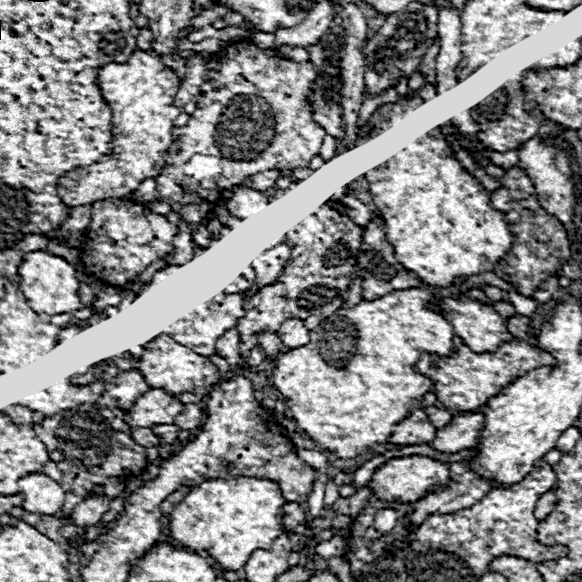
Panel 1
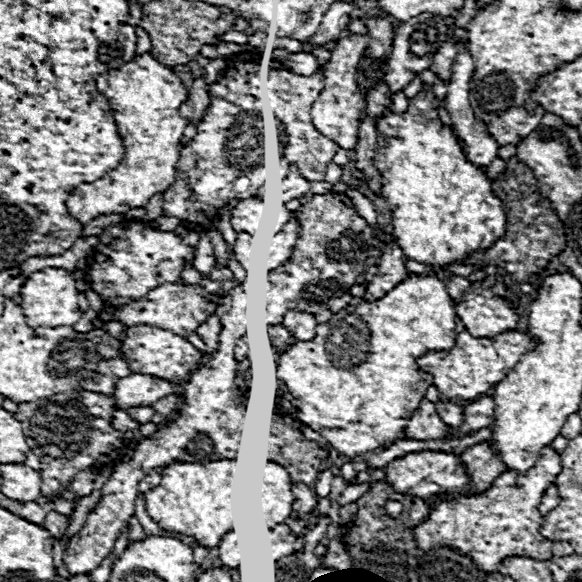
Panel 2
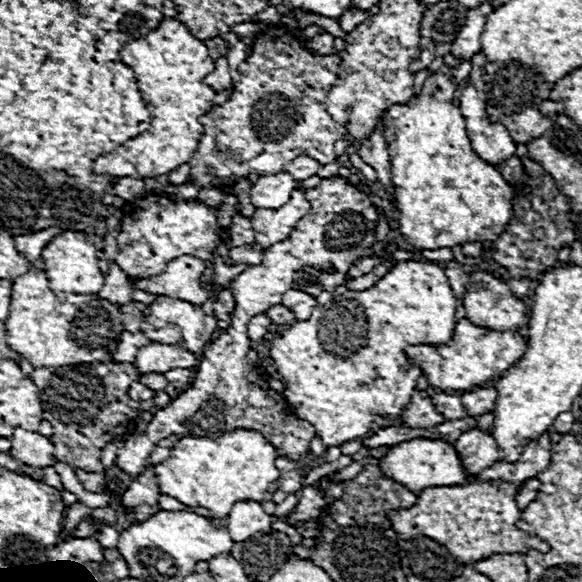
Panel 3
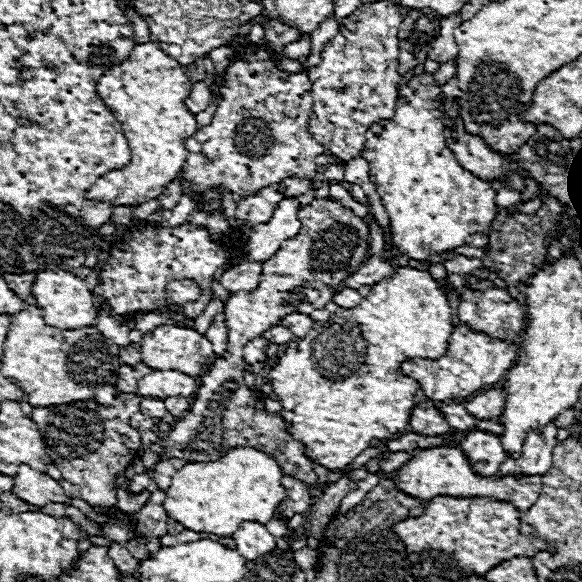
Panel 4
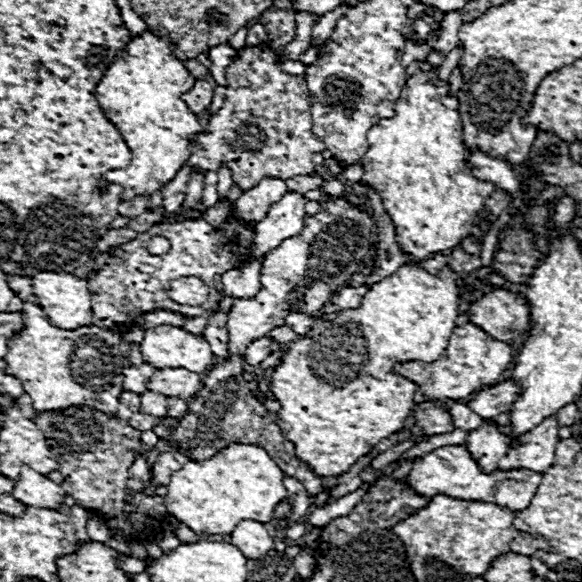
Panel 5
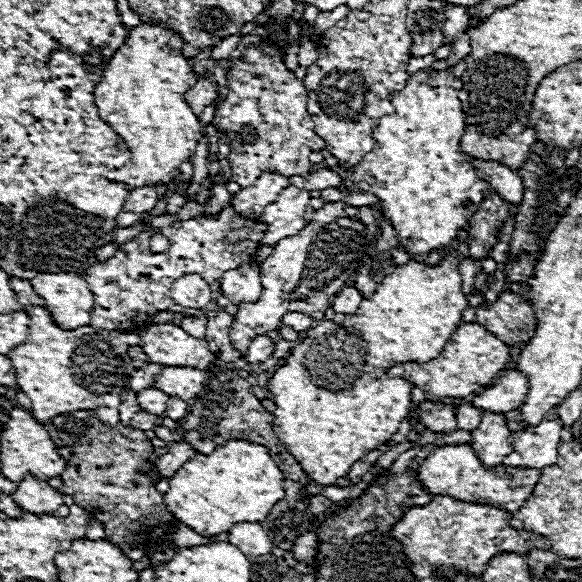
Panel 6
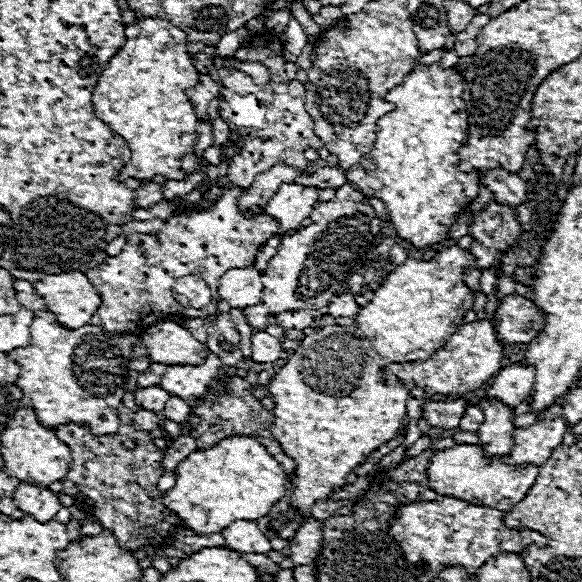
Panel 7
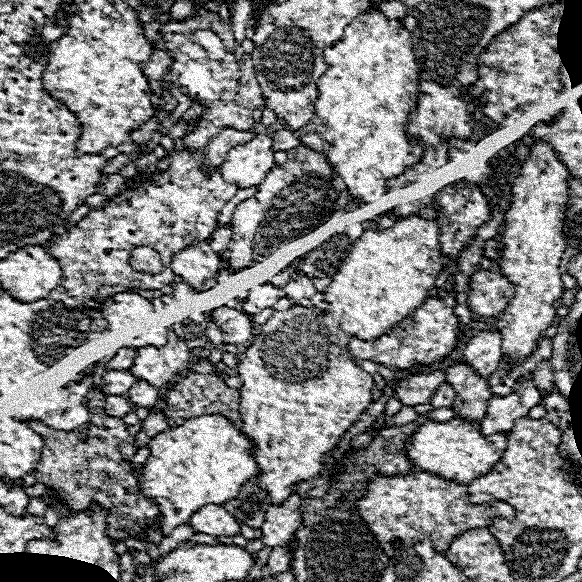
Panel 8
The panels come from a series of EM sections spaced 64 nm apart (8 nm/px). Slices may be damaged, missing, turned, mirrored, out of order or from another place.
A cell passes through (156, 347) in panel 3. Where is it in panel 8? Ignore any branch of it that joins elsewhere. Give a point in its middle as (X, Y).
(158, 366)

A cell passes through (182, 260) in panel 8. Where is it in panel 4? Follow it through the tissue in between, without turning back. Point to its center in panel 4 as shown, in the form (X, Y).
(245, 277)

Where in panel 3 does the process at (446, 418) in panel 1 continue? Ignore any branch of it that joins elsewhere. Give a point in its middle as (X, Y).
(447, 405)

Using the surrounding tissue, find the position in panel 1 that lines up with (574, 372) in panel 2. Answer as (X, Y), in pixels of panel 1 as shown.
(578, 388)

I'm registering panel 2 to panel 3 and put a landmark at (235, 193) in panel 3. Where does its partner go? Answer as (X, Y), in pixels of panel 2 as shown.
(215, 217)

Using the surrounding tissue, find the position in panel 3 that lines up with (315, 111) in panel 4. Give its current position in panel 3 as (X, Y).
(336, 93)

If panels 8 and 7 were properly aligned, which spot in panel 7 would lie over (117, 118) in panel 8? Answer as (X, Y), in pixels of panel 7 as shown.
(166, 143)

